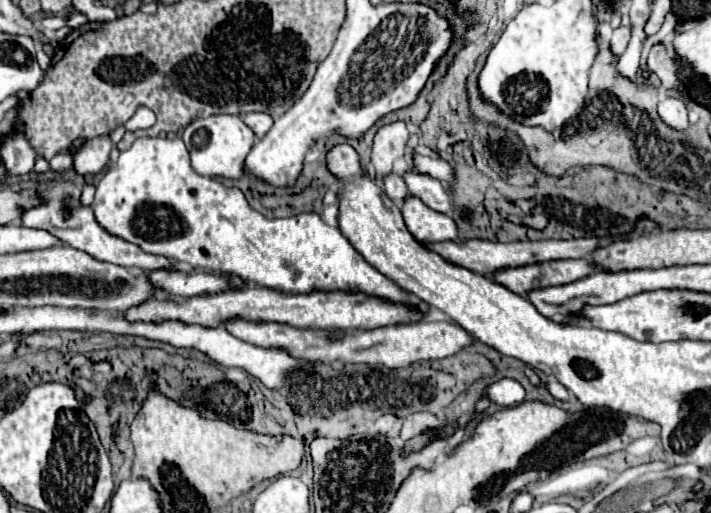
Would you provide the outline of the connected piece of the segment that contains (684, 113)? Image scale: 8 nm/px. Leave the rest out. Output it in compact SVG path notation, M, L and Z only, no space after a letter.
M662 97L658 103L658 115L664 123L668 123L670 127L682 131L688 127L688 109L684 105L684 101L676 99L676 97Z

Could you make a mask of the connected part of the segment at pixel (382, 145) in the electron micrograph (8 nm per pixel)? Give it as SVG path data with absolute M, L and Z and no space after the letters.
M404 121L382 125L376 131L372 145L372 163L376 167L376 177L384 177L392 171L394 159L404 155L406 141L408 141L408 129Z

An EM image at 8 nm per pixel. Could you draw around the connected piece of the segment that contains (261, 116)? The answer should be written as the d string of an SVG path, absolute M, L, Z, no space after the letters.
M244 113L240 115L240 119L256 133L258 139L262 139L274 125L274 119L268 113Z

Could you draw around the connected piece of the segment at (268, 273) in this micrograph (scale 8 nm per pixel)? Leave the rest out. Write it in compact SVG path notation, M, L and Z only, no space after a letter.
M140 137L130 149L122 151L118 161L110 165L106 175L96 187L92 203L98 223L130 243L136 243L146 253L166 255L176 263L188 263L190 269L238 275L246 281L254 281L262 287L280 289L286 293L310 293L314 289L324 291L362 291L374 297L388 297L392 301L410 303L412 295L396 287L394 281L378 273L368 265L338 227L326 225L316 213L302 213L288 219L266 219L262 213L250 207L244 193L238 187L226 187L224 183L198 175L190 165L190 155L180 137Z

